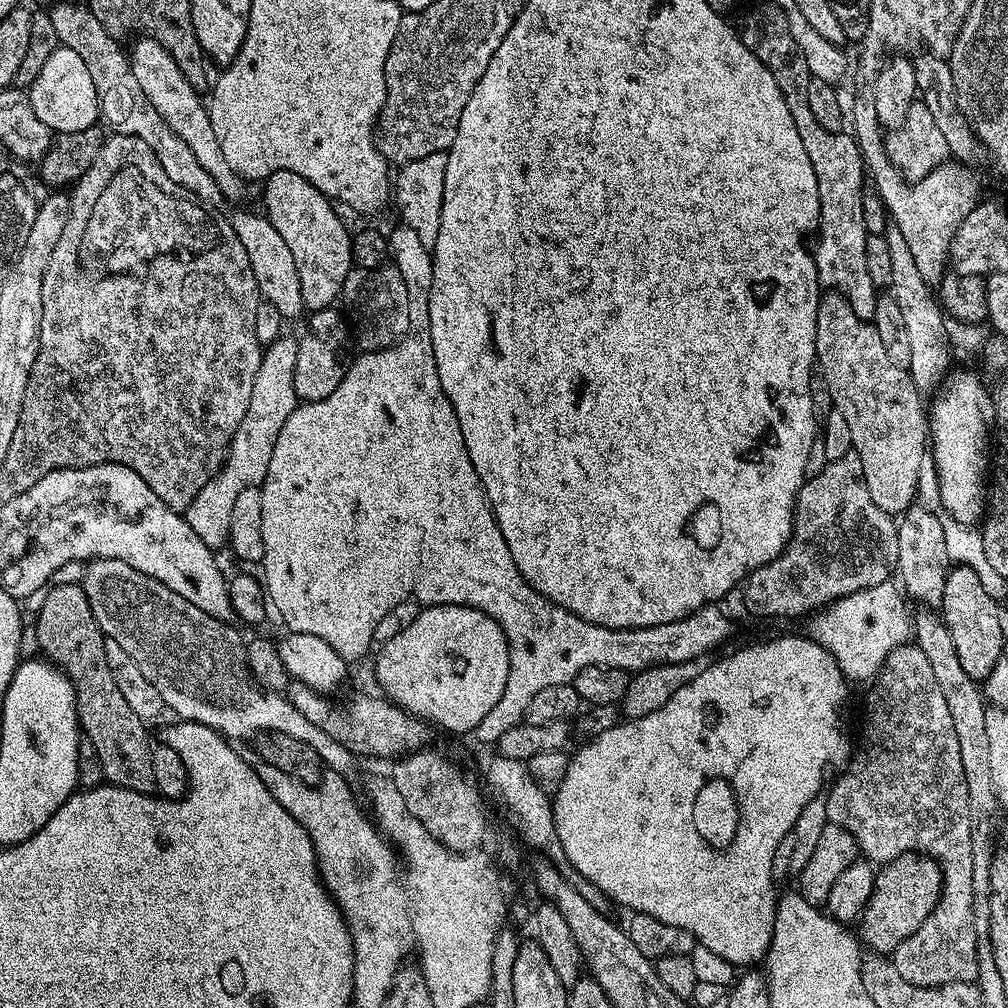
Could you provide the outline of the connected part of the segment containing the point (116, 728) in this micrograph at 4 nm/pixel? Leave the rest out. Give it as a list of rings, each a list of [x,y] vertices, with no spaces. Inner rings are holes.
[[[56,582],[43,593],[43,596],[44,601],[40,604],[40,613],[36,616],[36,644],[45,652],[41,653],[51,663],[59,666],[64,675],[72,681],[72,689],[76,692],[76,719],[80,721],[87,743],[89,740],[93,750],[96,751],[96,760],[100,763],[101,774],[108,779],[105,781],[111,787],[155,793],[156,783],[152,765],[153,745],[148,744],[148,732],[144,729],[147,728],[145,721],[140,720],[138,714],[134,714],[134,710],[130,710],[126,698],[122,698],[122,693],[118,690],[118,682],[114,682],[114,674],[110,674],[110,662],[106,662],[106,646],[104,645],[106,637],[90,610],[90,602],[86,598],[83,587],[76,582],[71,584]]]

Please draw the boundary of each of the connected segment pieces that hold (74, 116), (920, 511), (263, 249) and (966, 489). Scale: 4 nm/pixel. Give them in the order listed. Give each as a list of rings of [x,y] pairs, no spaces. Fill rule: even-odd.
[[[63,46],[54,50],[38,78],[34,79],[32,87],[27,89],[27,94],[34,114],[38,114],[38,118],[42,118],[42,122],[46,122],[53,133],[86,130],[97,123],[100,103],[94,82],[90,78],[90,70],[86,70],[86,62],[82,62],[74,50]]]
[[[913,506],[898,520],[898,562],[896,572],[899,583],[909,597],[917,600],[920,606],[938,606],[942,602],[942,589],[950,561],[946,550],[946,534],[939,515],[933,509]],[[912,595],[912,596],[911,596]]]
[[[236,212],[230,216],[233,230],[238,234],[242,246],[246,246],[246,254],[250,258],[250,266],[254,270],[254,282],[258,286],[261,297],[272,304],[285,321],[296,320],[305,315],[302,302],[302,282],[298,278],[298,266],[294,262],[294,254],[290,254],[290,246],[270,226],[267,216],[252,212]]]
[[[949,371],[942,387],[935,393],[936,401],[930,404],[928,435],[930,460],[938,474],[940,508],[949,512],[960,524],[976,526],[986,512],[986,473],[990,468],[990,425],[994,420],[994,396],[972,372]]]

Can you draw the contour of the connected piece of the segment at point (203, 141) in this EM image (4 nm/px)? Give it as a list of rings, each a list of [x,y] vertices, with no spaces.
[[[145,35],[137,40],[140,41],[130,48],[130,59],[134,78],[142,94],[146,94],[146,102],[150,102],[150,106],[154,106],[158,114],[162,114],[162,120],[170,126],[170,130],[174,130],[174,134],[178,134],[178,138],[182,138],[182,142],[190,146],[194,158],[198,158],[198,163],[206,170],[206,174],[214,178],[221,197],[225,201],[242,199],[245,181],[234,170],[230,170],[230,162],[226,162],[222,146],[218,146],[214,126],[210,126],[207,103],[203,99],[200,101],[201,93],[194,86],[190,86],[186,74],[178,70],[178,62],[174,62],[174,58],[157,40]]]

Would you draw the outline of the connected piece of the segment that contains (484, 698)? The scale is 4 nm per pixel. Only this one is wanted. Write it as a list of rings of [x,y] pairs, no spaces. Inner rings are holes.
[[[430,604],[421,607],[418,618],[414,618],[406,630],[394,634],[390,642],[379,645],[378,651],[376,680],[380,683],[379,691],[409,716],[416,716],[448,732],[475,733],[478,722],[482,722],[482,718],[494,710],[498,698],[502,698],[510,674],[510,650],[502,626],[494,622],[494,618],[482,614],[482,610],[465,604]]]

